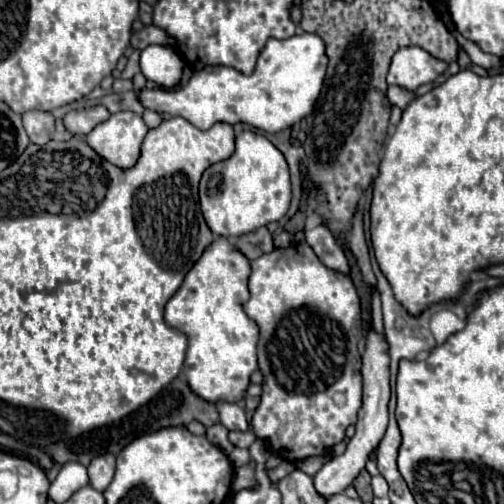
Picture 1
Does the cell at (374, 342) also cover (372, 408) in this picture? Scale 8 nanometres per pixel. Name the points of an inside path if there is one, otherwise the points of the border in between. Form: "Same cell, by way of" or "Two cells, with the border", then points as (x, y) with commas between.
Same cell, by way of (373, 373), (373, 401)

